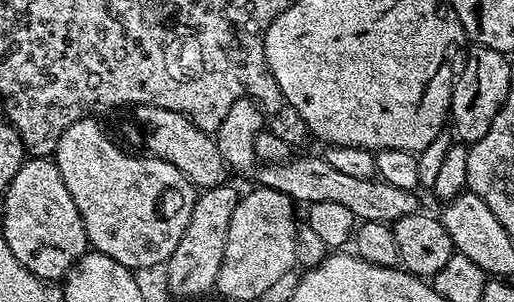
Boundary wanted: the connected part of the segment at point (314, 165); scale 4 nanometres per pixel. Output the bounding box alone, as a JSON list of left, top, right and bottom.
[259,154,418,225]

